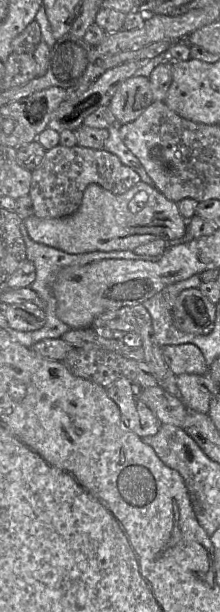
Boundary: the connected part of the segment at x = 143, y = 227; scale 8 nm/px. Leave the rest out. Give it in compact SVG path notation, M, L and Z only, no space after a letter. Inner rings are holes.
M142 181L123 194L113 194L91 183L84 191L80 207L72 215L40 218L33 214L24 219L33 241L68 253L133 251L137 246L157 239L170 242L185 236L187 222L180 214L176 202L168 200L155 186Z

